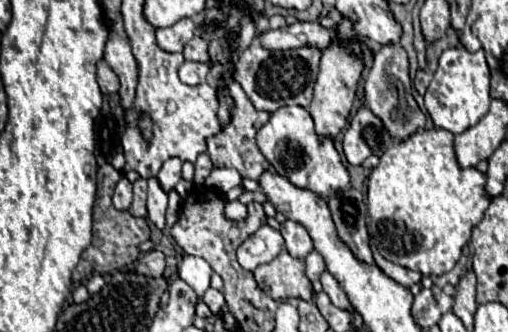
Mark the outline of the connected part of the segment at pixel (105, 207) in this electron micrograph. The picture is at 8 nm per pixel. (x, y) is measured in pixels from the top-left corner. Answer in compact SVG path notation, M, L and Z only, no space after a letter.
M104 164L98 168L98 192L96 192L96 204L94 204L94 228L92 228L92 244L84 250L76 270L72 272L74 282L84 282L96 272L116 272L124 266L130 266L136 262L140 254L140 244L150 238L150 226L144 218L132 216L128 210L116 210L112 204L114 186L118 184L120 172L112 168L112 164Z

